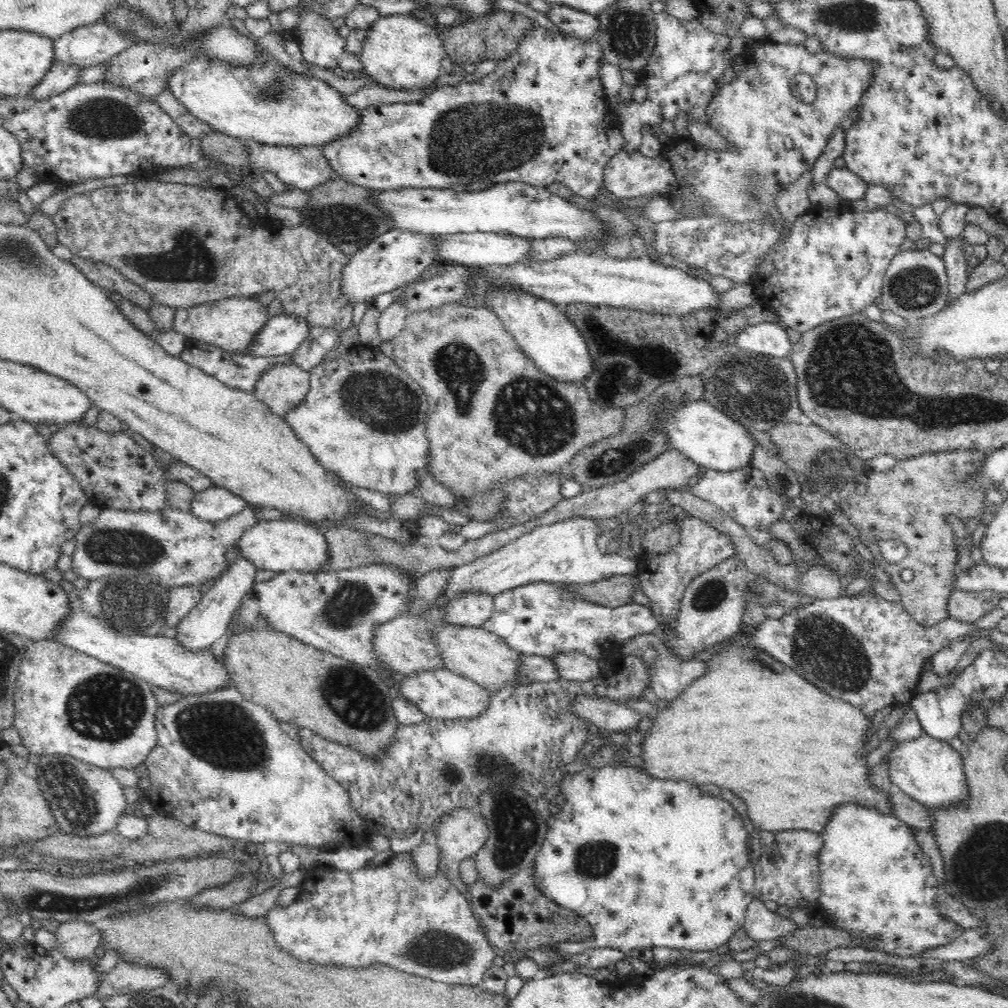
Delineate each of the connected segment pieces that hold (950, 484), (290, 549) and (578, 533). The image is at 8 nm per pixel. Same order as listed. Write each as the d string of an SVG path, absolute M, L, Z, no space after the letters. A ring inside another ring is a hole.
M960 450L913 456L898 461L888 472L874 472L871 469L862 472L853 479L849 479L839 489L840 509L848 515L850 524L859 531L859 540L869 548L873 558L891 578L900 592L904 608L912 615L913 620L926 629L931 629L934 624L940 624L942 620L949 618L947 604L950 593L954 590L953 581L955 581L956 574L954 570L956 568L956 549L952 542L956 541L956 537L946 519L952 516L962 522L973 524L981 516L983 508L986 507L984 505L985 489L970 486L965 478L975 475L981 469L983 460L988 454L989 452ZM879 540L899 540L906 545L908 554L898 564L890 564L881 555L881 550L876 544ZM906 568L913 572L912 581L905 582L900 577L902 570L906 570Z
M290 519L262 520L244 531L239 538L238 554L245 556L257 570L320 572L319 568L329 559L324 533L314 525Z
M570 518L536 527L470 564L455 567L441 594L451 601L457 594L468 591L484 591L496 596L534 582L588 584L609 576L635 574L638 556L630 559L618 553L600 552L596 546L598 529L599 522L594 518Z

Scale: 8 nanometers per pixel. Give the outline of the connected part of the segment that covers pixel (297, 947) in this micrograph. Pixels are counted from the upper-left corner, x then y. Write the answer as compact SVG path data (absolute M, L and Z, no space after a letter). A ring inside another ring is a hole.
M401 853L375 868L367 866L352 872L318 868L316 880L314 885L302 886L302 890L312 886L312 894L300 892L291 905L282 907L277 903L266 916L278 947L298 960L366 968L374 963L388 964L438 983L468 986L481 986L482 975L493 965L493 946L474 917L470 902L450 883L442 866L434 878L424 880L411 854Z

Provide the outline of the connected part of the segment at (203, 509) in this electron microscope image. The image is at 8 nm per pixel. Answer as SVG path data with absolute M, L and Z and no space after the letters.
M213 484L206 490L195 492L190 512L202 521L214 523L239 514L246 506L243 498Z

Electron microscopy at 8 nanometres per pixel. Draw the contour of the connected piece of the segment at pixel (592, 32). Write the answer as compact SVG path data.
M552 4L547 17L562 31L581 40L598 40L599 17L564 5Z

